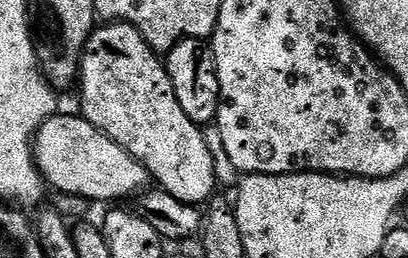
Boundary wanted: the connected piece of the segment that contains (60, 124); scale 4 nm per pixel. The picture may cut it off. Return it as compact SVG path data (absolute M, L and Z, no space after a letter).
M54 114L41 123L33 141L33 158L42 180L50 189L58 188L65 196L79 196L82 201L125 200L150 187L149 171L123 146L111 142L80 114Z

